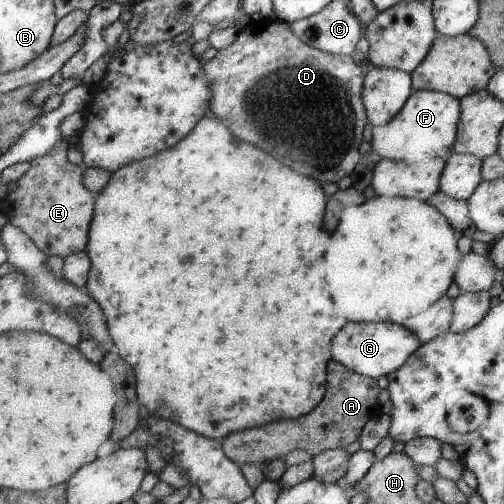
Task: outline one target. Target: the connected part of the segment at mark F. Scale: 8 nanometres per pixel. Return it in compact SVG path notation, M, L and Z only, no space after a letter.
M437 90L414 91L405 108L389 124L370 128L367 136L382 159L419 162L427 157L439 157L448 161L453 154L461 117L461 99Z

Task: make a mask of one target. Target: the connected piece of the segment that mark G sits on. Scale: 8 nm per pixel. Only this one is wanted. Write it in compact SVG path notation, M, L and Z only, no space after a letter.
M349 322L333 342L333 358L351 370L367 377L381 378L401 368L411 354L415 354L423 342L403 324L391 322Z

